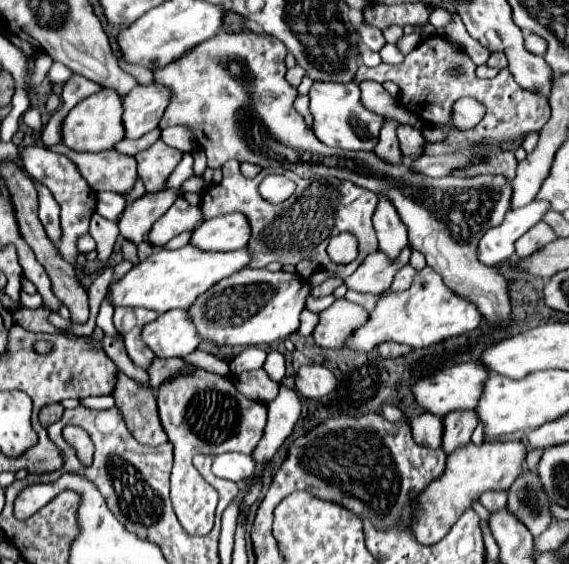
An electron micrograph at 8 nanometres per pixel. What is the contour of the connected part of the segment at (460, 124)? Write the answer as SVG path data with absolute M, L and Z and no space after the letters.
M462 97L454 103L454 109L452 109L452 125L454 125L454 131L462 129L472 129L474 125L478 125L484 117L484 107L480 107L480 103L476 103L474 99L470 97Z

